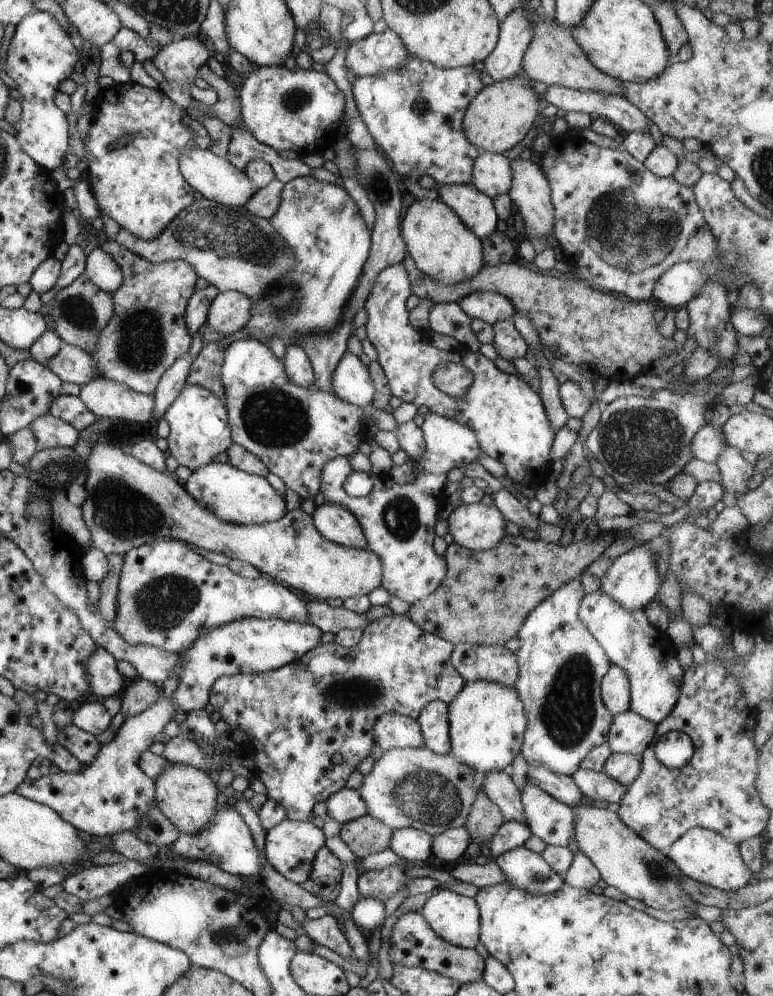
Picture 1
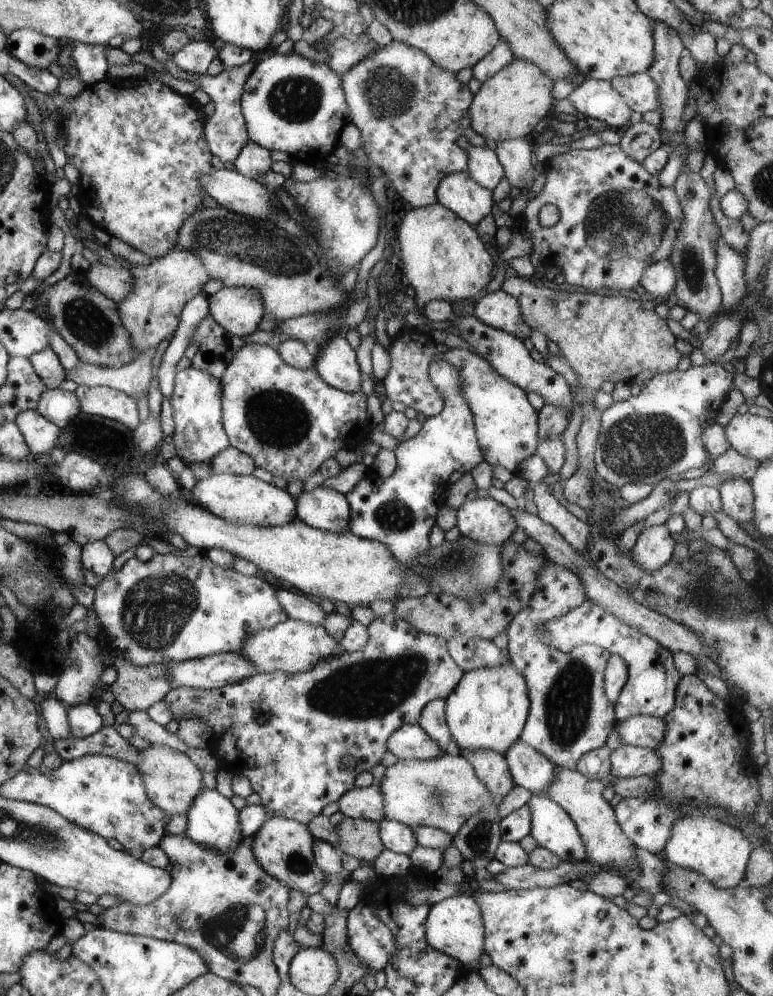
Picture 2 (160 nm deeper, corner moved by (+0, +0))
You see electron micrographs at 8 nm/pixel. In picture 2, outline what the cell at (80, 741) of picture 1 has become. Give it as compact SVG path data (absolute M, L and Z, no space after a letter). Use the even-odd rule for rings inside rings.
M52 694L39 697L40 715L44 717L54 743L60 738L77 738L69 724L67 708Z

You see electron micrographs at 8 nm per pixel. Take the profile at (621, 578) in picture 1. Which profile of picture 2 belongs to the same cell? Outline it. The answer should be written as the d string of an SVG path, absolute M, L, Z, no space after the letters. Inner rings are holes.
M662 524L641 531L631 553L634 562L644 572L656 572L673 559L674 550L672 534Z

